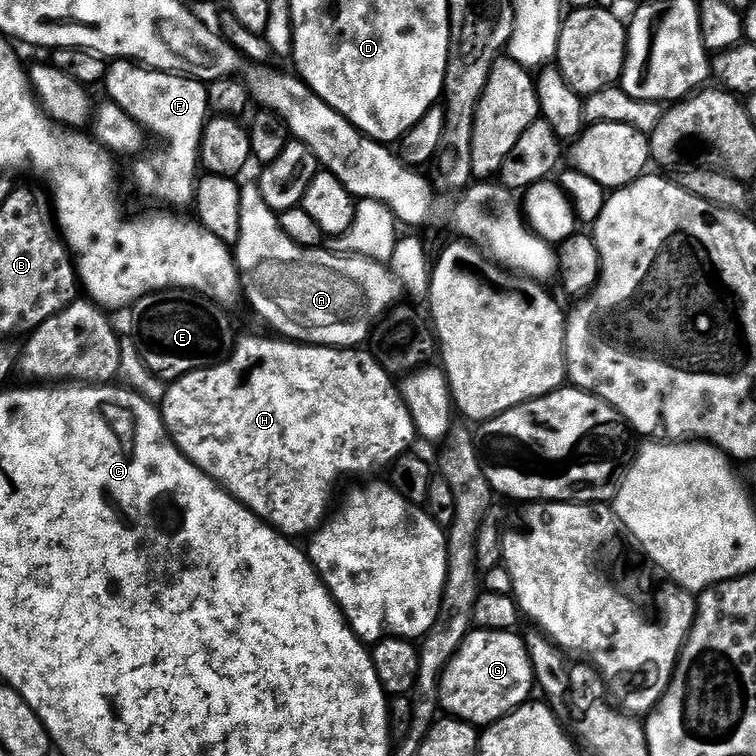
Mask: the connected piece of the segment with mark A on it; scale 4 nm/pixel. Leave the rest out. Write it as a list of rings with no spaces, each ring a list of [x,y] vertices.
[[[241,183],[240,201],[242,230],[239,242],[234,245],[234,255],[242,277],[243,293],[252,302],[253,310],[276,331],[273,333],[293,342],[330,348],[363,345],[363,340],[365,343],[369,339],[370,326],[397,303],[396,295],[401,295],[401,286],[391,271],[383,263],[365,260],[363,256],[340,255],[323,247],[301,248],[282,230],[279,215],[264,201],[259,183]]]

